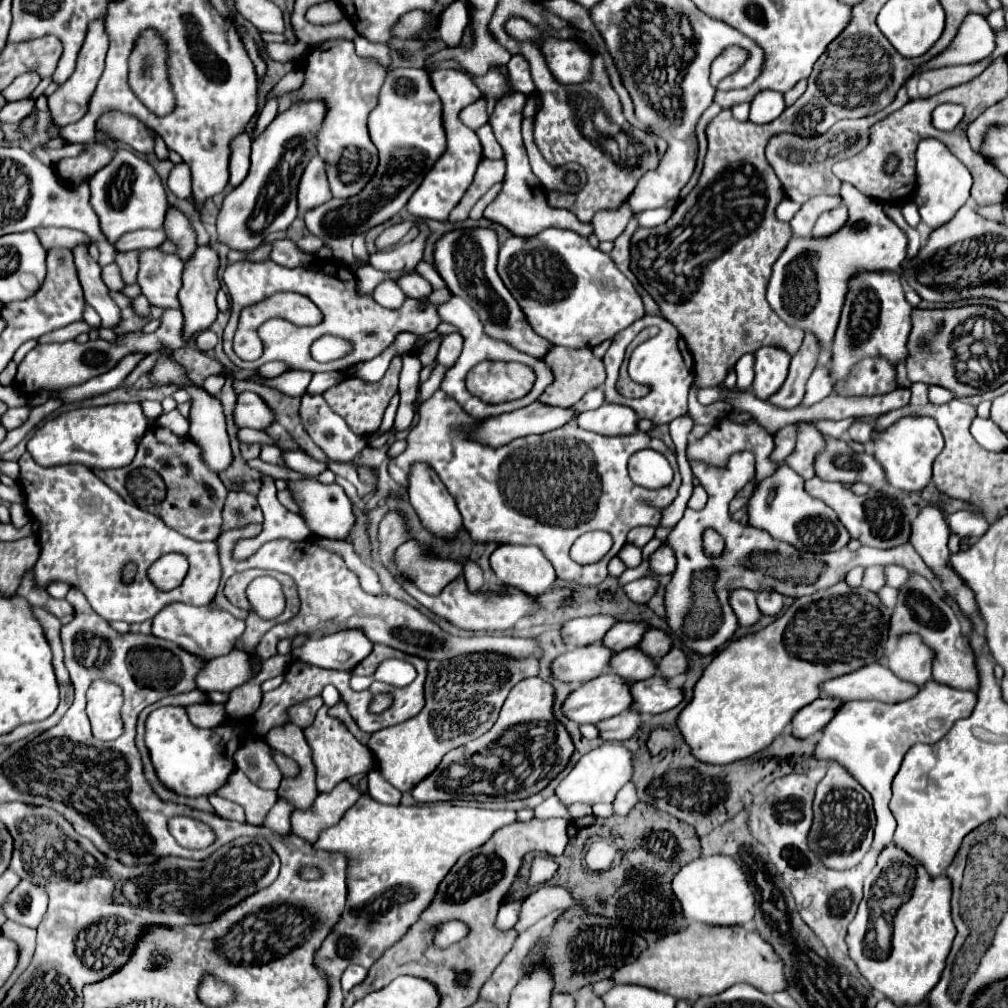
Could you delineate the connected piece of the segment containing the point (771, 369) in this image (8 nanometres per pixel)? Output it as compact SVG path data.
M761 347L755 351L755 381L751 385L759 399L771 397L785 381L789 367L789 353L775 347Z

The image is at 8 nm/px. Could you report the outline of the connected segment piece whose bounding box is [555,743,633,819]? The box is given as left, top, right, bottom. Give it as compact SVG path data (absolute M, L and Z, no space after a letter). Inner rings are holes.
M603 743L601 747L589 751L579 759L579 763L569 771L567 777L557 785L555 795L563 805L571 805L569 819L579 819L591 815L591 807L595 803L611 803L615 799L615 793L631 779L633 773L633 761L631 753L621 747L619 743ZM573 803L587 803L587 805L573 805Z

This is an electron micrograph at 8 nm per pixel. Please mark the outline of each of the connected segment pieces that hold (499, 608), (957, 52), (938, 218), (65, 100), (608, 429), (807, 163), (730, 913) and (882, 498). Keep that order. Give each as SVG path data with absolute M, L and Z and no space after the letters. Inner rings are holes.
M457 577L437 597L431 597L431 595L425 595L423 591L419 591L411 581L403 581L403 579L399 579L399 581L401 581L403 589L411 597L415 597L423 607L427 607L437 617L447 619L451 625L455 625L459 629L465 629L465 631L479 631L479 633L481 631L505 631L505 629L511 629L519 617L525 617L525 615L529 615L537 609L533 597L527 597L525 593L521 593L513 587L509 587L507 595L495 595L495 593L489 593L489 591L471 593L465 585L465 579Z
M967 13L953 43L945 51L941 51L939 55L921 63L915 69L915 73L945 67L945 65L975 63L975 61L987 57L993 49L995 49L993 29L985 21L985 17L979 13Z
M925 139L917 149L917 187L915 187L915 203L919 207L921 219L937 229L947 223L969 199L971 189L971 173L969 169L953 155L949 149L937 139Z
M99 17L97 21L89 23L89 31L87 31L87 39L79 51L77 57L75 73L69 77L69 81L65 81L53 95L49 95L49 109L51 109L51 117L59 127L65 127L69 123L75 123L83 117L83 113L87 111L87 103L91 93L95 91L95 85L103 73L105 67L105 55L107 55L107 45L109 39L105 37L105 17Z
M603 403L593 411L583 411L575 421L581 429L595 431L601 435L629 435L635 431L637 415L633 409L613 403Z
M901 87L895 101L891 105L887 105L885 109L881 109L875 115L869 115L869 117L837 121L823 135L815 135L815 137L799 137L799 135L793 135L793 133L773 135L767 143L767 161L775 169L779 181L783 185L785 195L789 199L797 201L797 203L805 203L807 199L811 199L815 195L823 195L823 193L825 195L835 195L835 193L839 193L841 181L831 173L831 165L835 161L841 161L841 159L847 159L847 157L859 153L869 141L869 127L875 125L877 121L885 119L889 113L901 109L907 101L909 101L909 97L905 93L905 87Z
M711 855L685 865L673 879L673 893L681 903L683 917L705 925L747 925L755 913L753 891L739 865L727 855Z
M819 477L805 481L805 491L809 495L825 501L837 513L839 521L847 527L847 531L851 533L851 539L861 541L861 545L879 547L879 549L893 549L897 545L909 543L911 517L899 499L885 495L881 491L873 491L873 489L865 495L853 495L843 483L823 481Z

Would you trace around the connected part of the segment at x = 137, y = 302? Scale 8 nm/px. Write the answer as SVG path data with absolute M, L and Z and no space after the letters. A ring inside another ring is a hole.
M137 295L135 299L131 299L131 307L135 311L135 315L139 317L149 317L149 301L145 301L145 295Z

